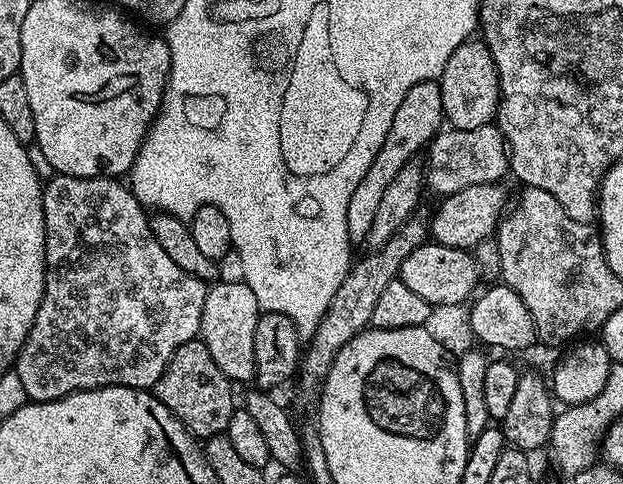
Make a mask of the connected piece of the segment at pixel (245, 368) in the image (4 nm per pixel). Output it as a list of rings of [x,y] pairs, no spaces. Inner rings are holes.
[[[238,278],[222,283],[215,283],[204,298],[200,339],[208,346],[208,354],[212,354],[216,366],[220,366],[231,382],[250,382],[256,370],[256,322],[260,315],[256,294]]]

